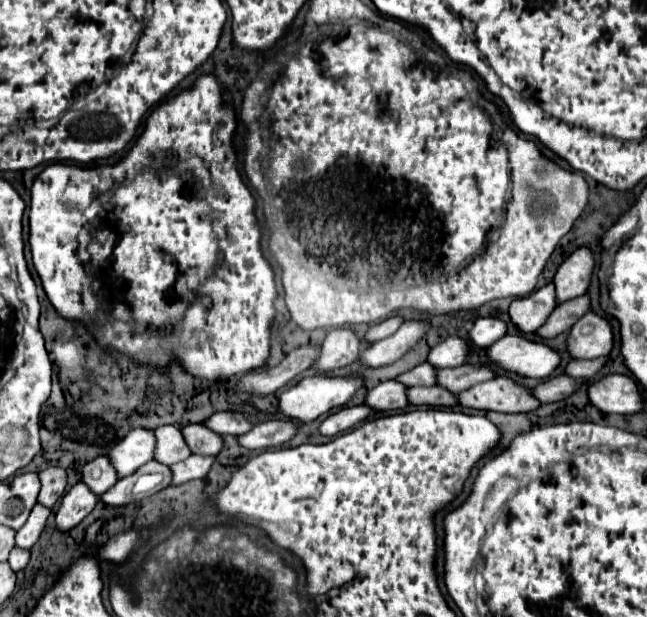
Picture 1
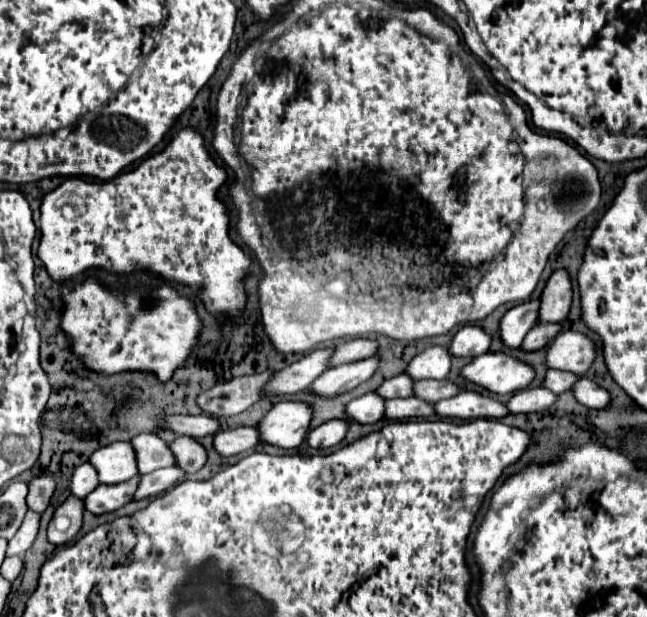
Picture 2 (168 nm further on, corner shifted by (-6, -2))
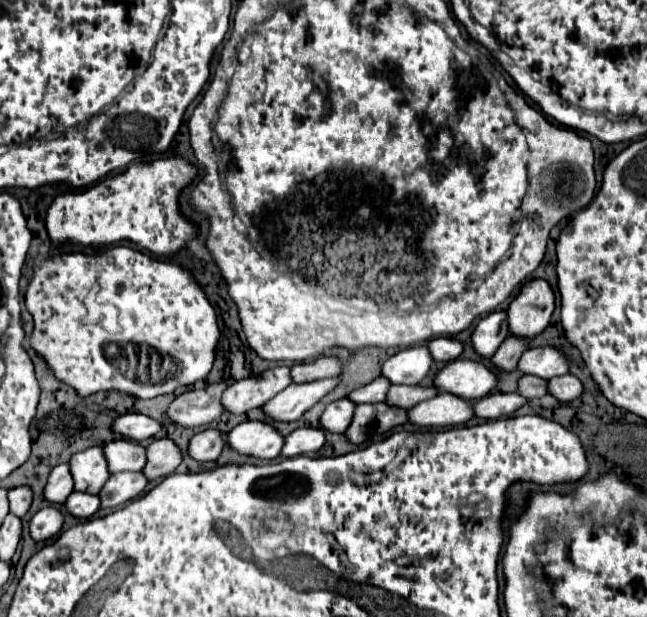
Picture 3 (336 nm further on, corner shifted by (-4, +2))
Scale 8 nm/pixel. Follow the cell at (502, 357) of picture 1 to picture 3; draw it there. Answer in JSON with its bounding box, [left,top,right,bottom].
[434,359,498,401]

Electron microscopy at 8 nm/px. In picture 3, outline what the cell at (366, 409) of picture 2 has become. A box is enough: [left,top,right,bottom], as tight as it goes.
[320,399,356,433]

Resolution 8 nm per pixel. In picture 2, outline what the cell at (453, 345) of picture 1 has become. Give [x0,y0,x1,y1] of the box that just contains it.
[404,347,450,381]

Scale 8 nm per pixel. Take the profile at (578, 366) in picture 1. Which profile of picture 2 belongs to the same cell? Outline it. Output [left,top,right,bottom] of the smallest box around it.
[542,371,578,395]

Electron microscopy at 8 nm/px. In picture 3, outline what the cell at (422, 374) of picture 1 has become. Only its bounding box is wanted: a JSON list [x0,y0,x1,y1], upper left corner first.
[348,377,390,405]

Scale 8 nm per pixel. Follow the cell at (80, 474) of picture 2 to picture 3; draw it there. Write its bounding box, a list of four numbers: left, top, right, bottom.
[44,463,72,505]

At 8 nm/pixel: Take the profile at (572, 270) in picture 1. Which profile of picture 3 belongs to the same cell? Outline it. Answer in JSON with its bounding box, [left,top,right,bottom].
[508,279,556,337]

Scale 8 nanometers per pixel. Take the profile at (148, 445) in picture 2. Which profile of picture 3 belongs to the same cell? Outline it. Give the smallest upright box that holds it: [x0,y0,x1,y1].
[104,439,146,473]

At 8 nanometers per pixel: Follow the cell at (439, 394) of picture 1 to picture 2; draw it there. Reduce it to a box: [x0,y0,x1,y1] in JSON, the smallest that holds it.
[384,397,434,421]

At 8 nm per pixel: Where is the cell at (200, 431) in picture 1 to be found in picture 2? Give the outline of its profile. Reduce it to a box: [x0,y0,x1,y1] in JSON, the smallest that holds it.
[168,437,206,473]

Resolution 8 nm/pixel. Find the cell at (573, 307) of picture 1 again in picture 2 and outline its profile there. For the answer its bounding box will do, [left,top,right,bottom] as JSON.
[520,323,560,351]

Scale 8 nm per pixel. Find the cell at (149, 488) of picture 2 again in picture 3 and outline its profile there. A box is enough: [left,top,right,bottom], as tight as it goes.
[98,471,148,507]

